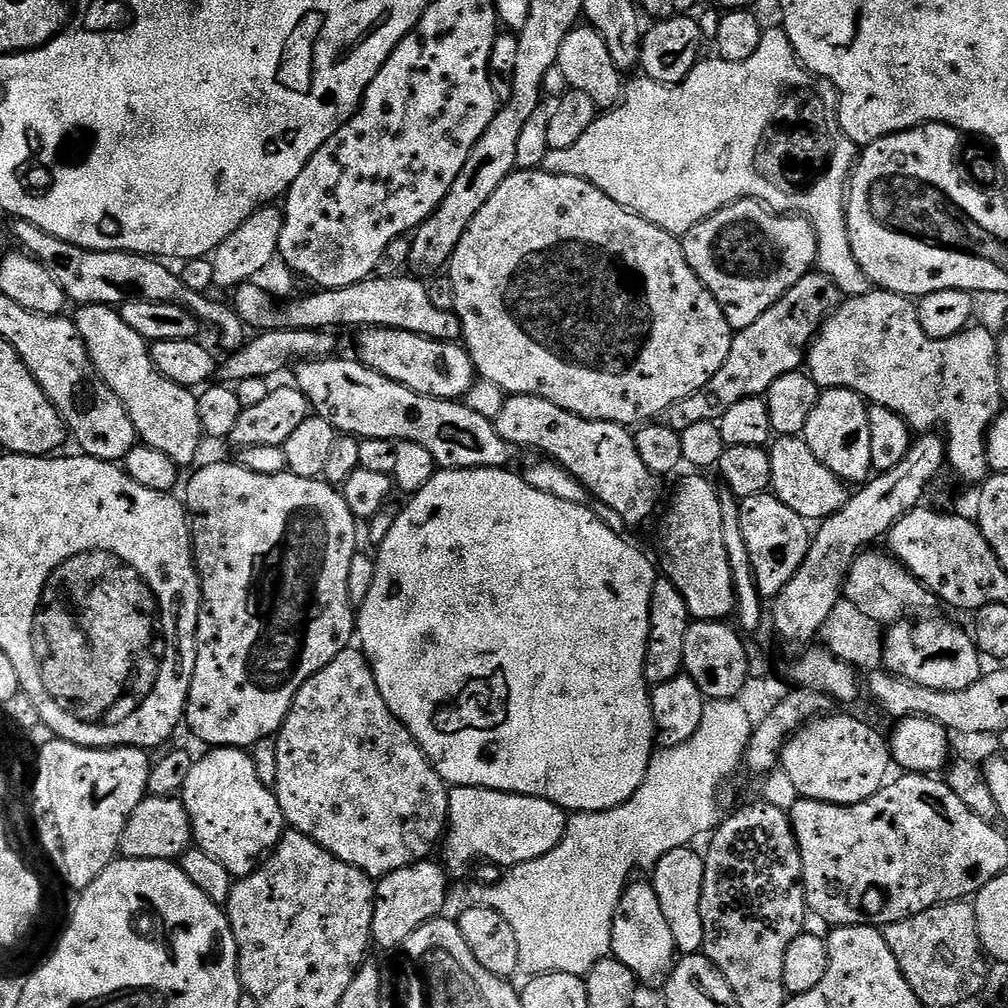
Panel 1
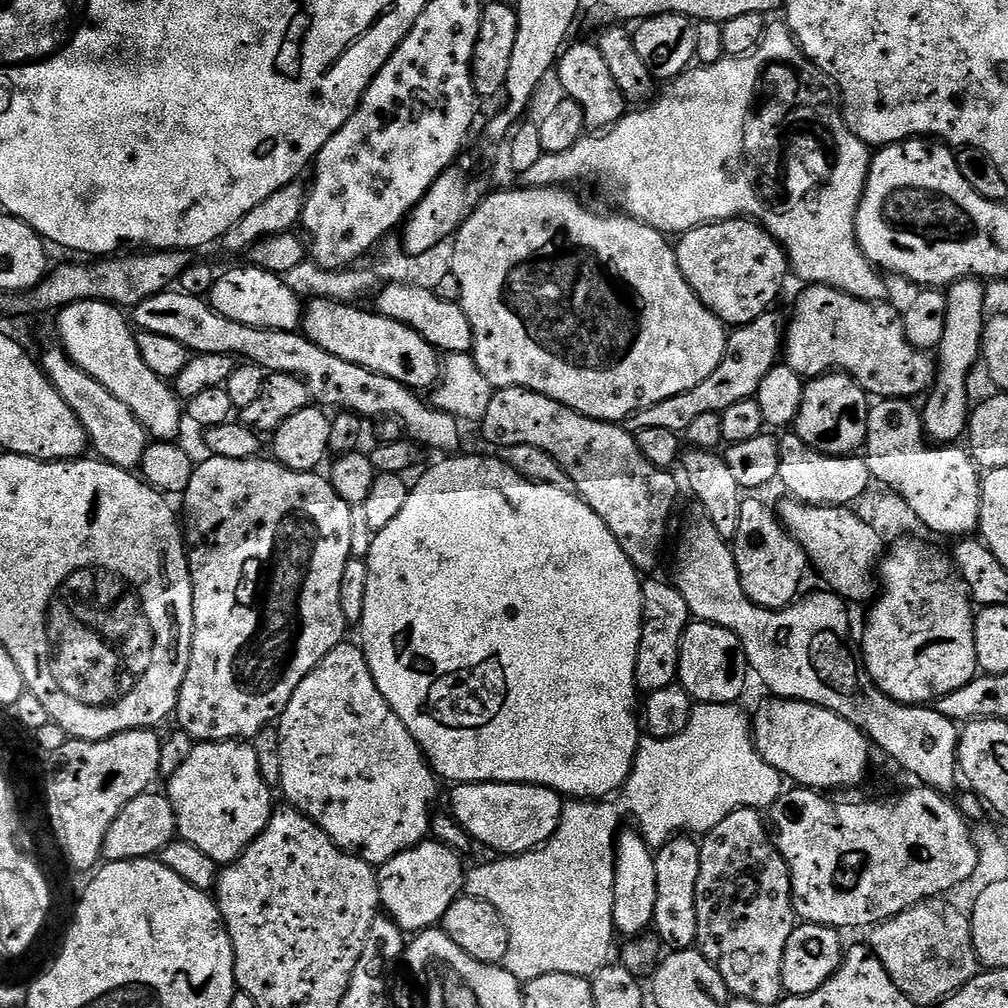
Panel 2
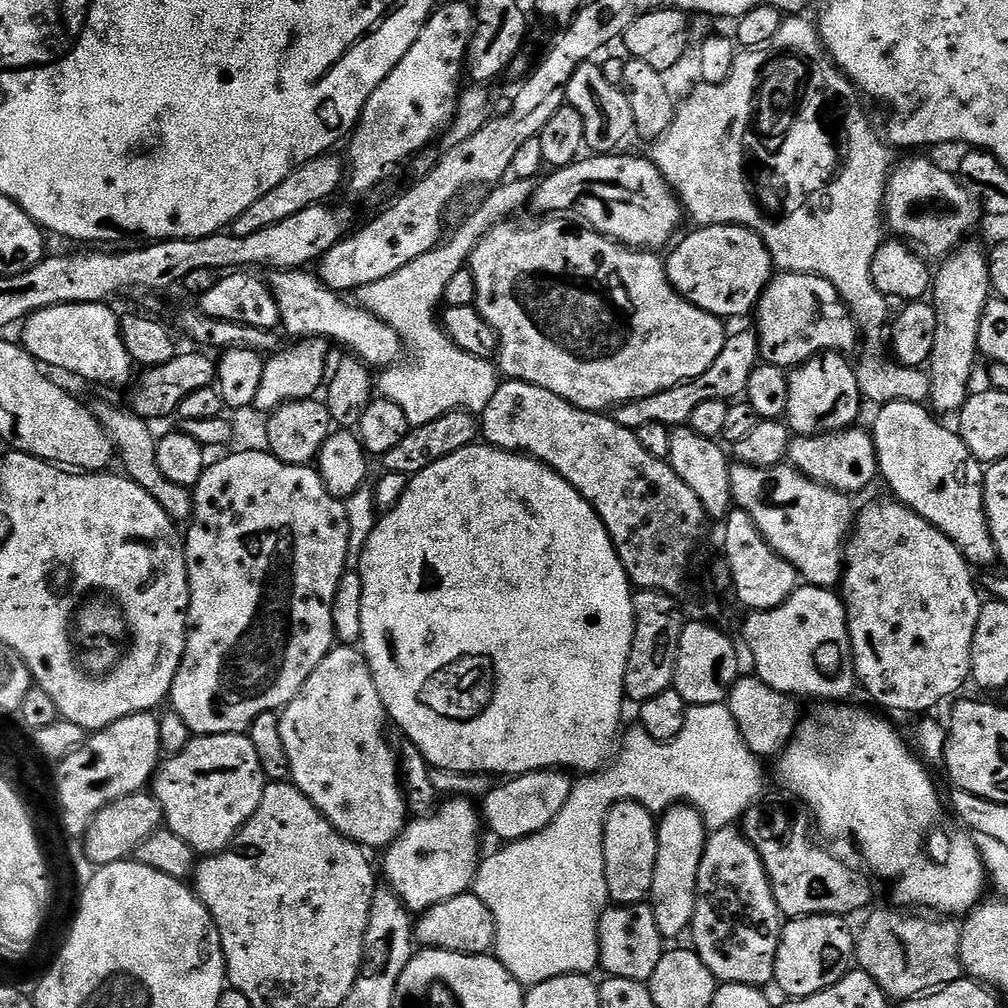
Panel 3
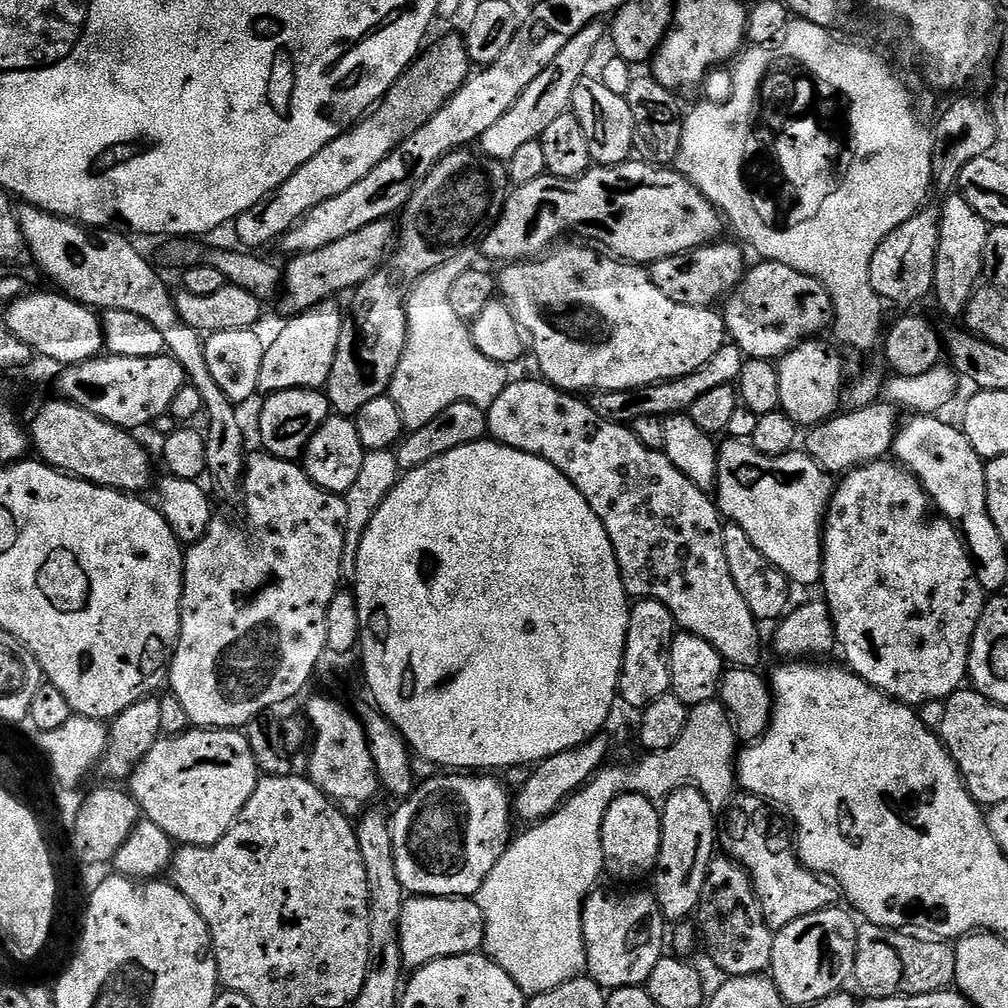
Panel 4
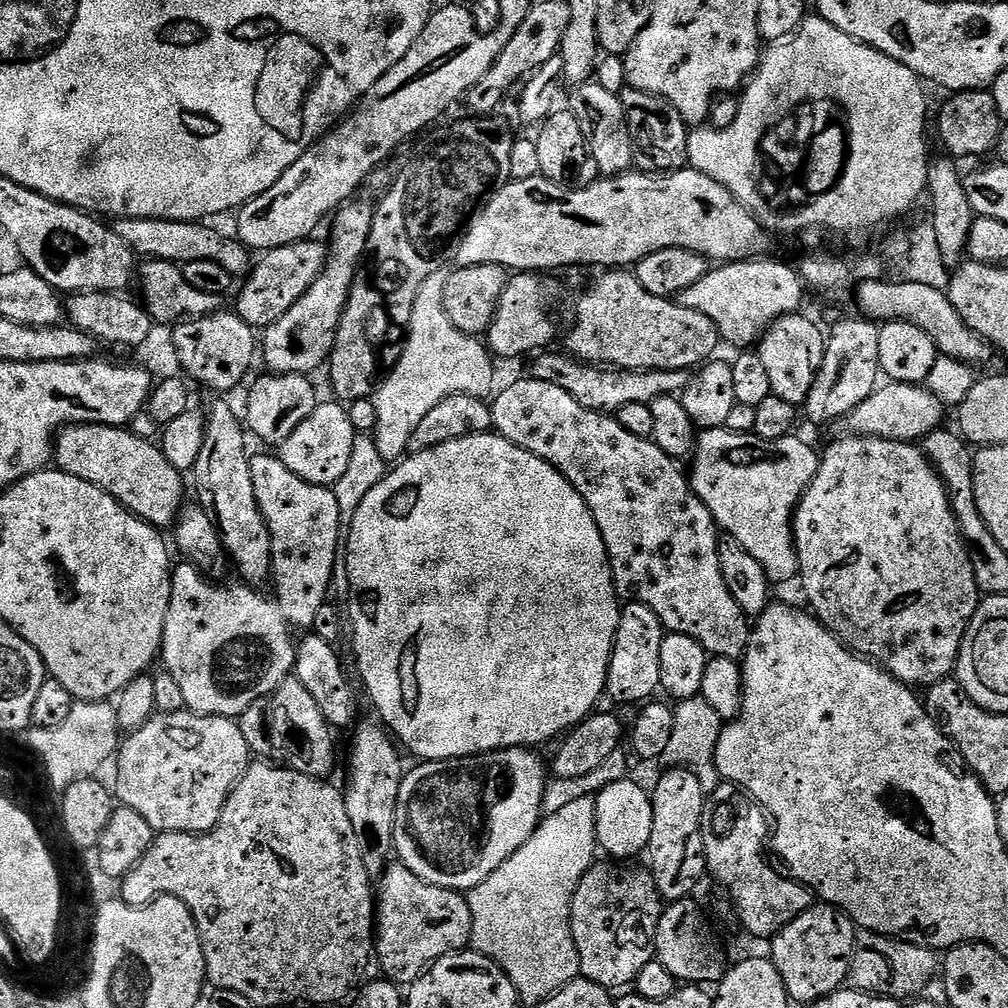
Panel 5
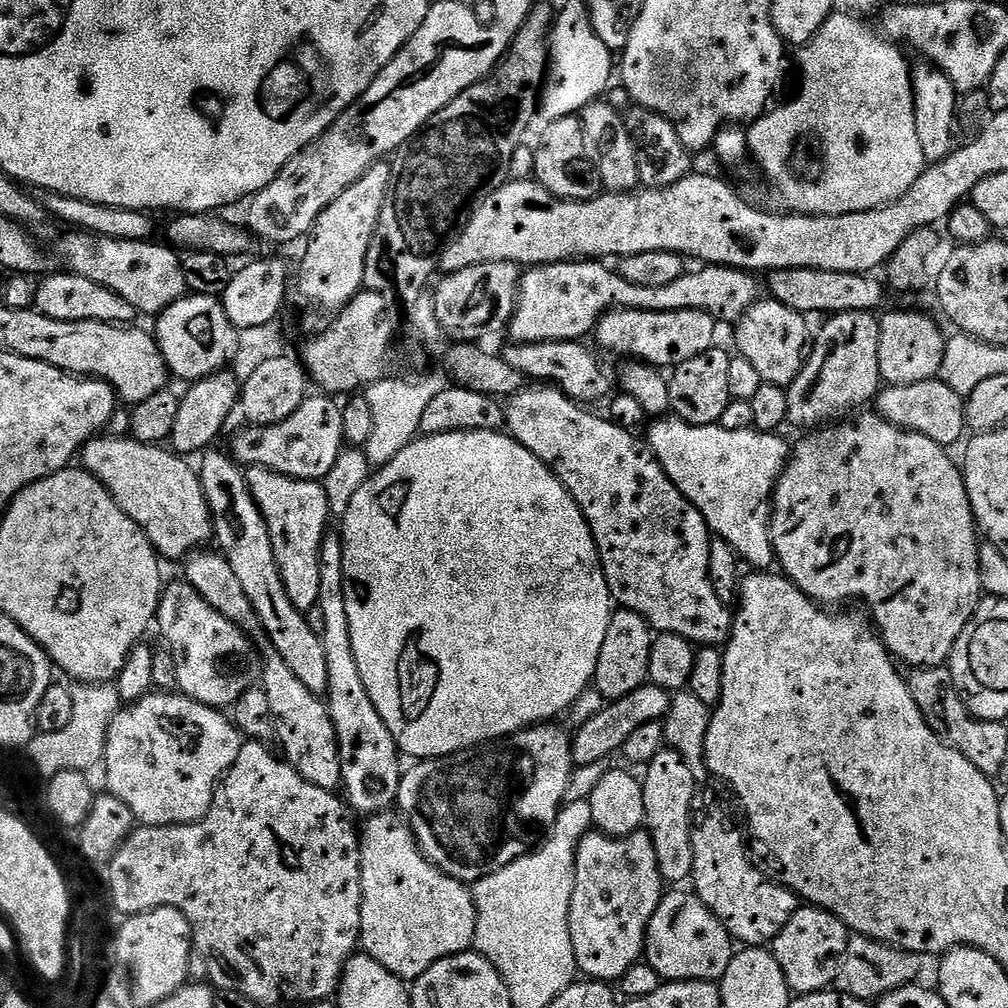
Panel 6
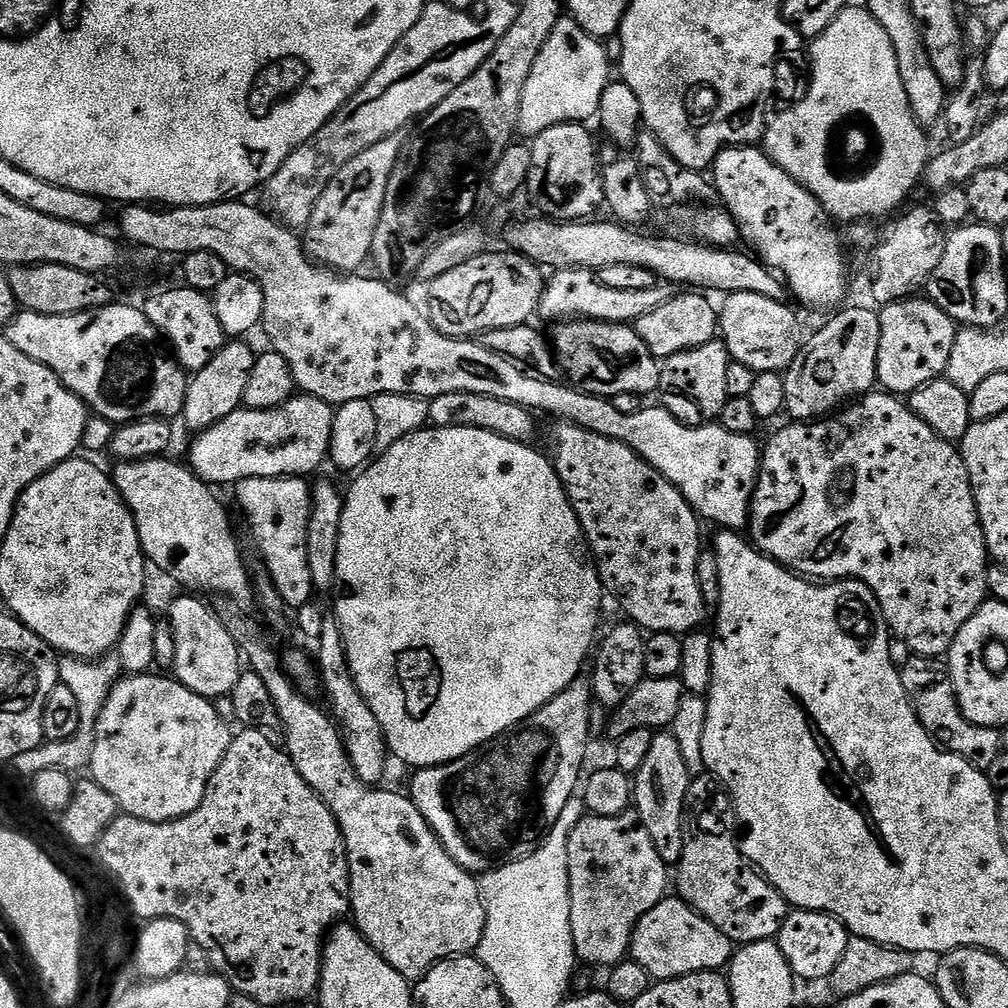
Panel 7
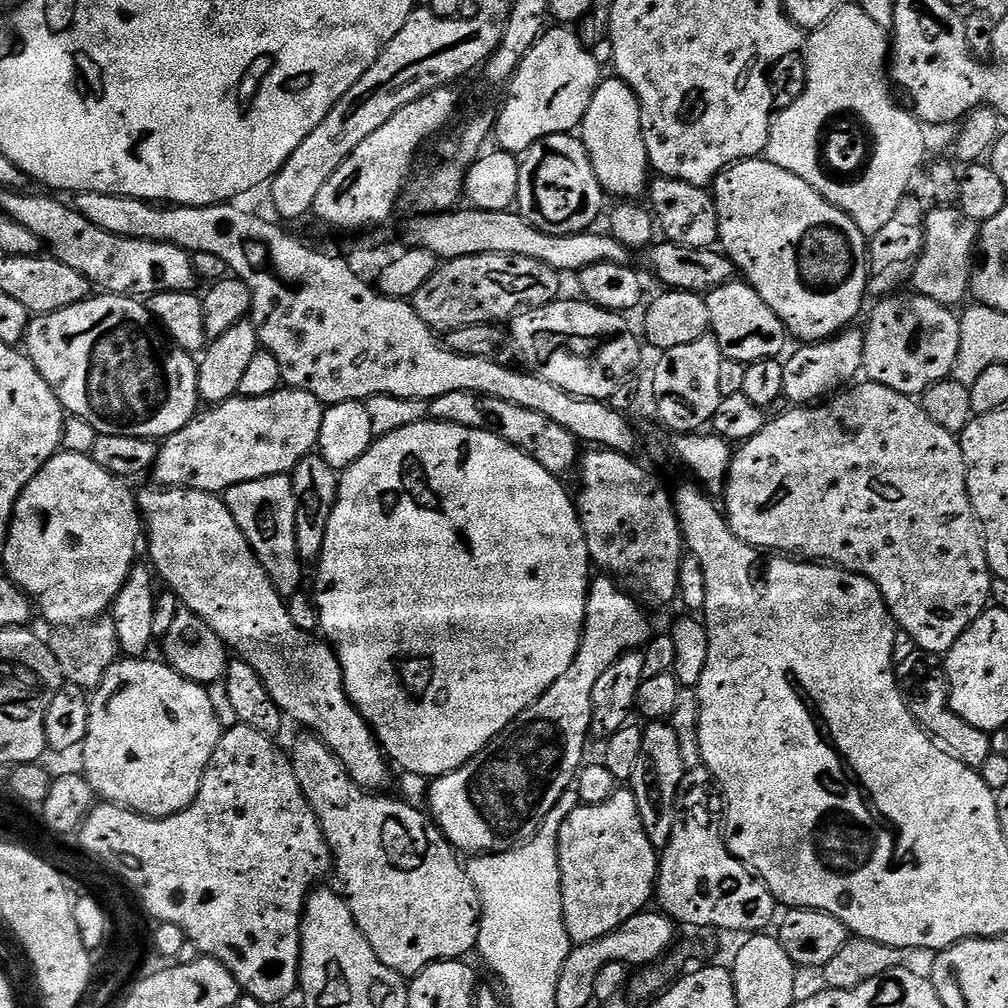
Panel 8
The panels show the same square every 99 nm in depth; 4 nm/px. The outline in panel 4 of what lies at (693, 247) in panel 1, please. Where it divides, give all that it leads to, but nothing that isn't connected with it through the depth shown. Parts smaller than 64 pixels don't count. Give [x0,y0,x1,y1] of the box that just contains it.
[650,243,746,308]

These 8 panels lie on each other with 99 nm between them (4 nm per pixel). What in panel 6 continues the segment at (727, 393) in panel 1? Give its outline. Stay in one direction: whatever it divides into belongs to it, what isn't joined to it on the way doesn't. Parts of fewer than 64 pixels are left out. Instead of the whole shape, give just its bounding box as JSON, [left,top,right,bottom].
[503,340,614,406]

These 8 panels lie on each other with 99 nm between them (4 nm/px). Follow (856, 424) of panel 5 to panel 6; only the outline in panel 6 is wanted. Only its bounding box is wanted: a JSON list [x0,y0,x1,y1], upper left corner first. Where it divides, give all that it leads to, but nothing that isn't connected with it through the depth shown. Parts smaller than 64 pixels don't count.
[874,379,969,449]

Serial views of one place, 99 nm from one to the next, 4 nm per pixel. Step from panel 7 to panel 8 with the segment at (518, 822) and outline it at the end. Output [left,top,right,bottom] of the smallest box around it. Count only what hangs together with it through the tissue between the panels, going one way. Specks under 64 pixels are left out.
[427,574,654,853]

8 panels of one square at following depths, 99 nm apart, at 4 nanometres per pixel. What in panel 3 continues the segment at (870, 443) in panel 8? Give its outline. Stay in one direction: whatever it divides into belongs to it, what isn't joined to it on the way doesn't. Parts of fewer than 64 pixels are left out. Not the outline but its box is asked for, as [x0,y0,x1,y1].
[842,498,982,714]

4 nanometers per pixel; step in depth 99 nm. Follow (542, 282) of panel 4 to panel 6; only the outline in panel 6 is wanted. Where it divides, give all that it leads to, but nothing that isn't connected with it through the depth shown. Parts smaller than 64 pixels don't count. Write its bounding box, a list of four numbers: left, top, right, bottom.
[594,308,718,370]

